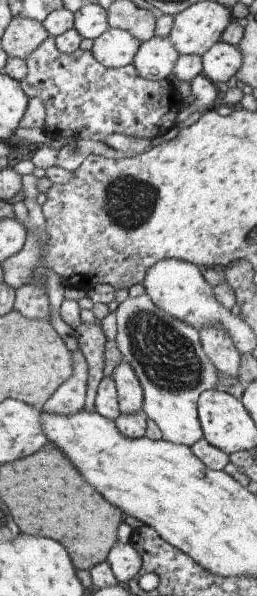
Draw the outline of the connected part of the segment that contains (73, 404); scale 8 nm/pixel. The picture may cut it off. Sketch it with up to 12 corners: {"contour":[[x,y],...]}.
{"contour":[[72,354],[72,376],[40,407],[68,416],[85,408],[88,365]]}

